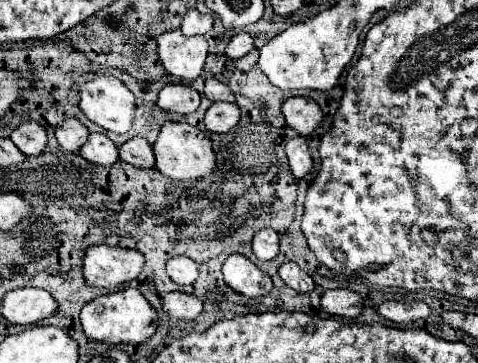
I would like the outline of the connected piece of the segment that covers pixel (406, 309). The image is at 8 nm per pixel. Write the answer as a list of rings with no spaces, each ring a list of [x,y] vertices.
[[[386,300],[378,306],[380,316],[384,316],[386,320],[392,322],[410,322],[410,320],[418,320],[418,318],[426,318],[428,316],[428,306],[424,302],[396,302],[396,300]]]

